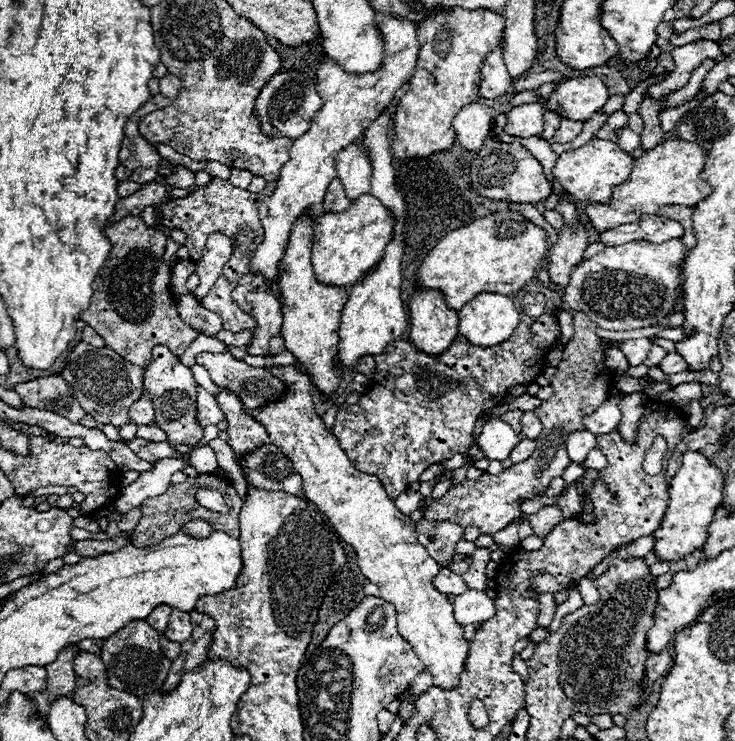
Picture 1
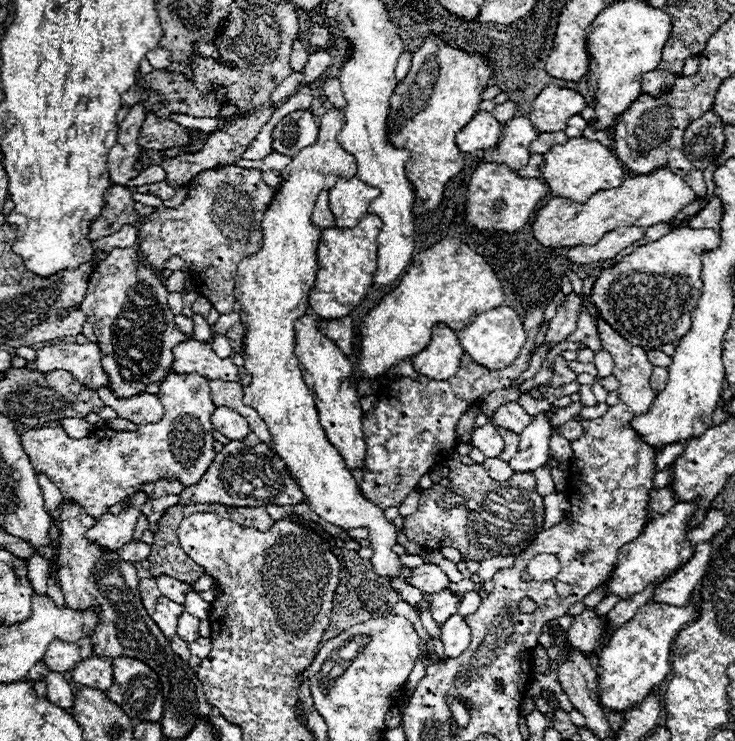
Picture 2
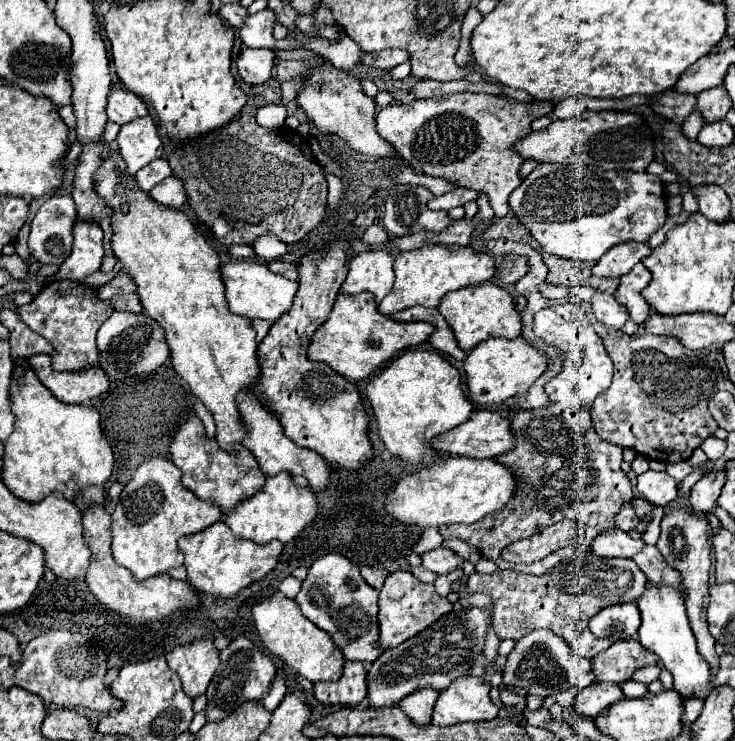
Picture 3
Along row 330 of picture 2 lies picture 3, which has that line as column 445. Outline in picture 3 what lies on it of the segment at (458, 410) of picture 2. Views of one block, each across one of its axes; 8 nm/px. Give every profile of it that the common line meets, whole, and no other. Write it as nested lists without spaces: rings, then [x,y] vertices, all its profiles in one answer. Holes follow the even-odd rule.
[[[570,302],[544,308],[534,316],[534,334],[564,352],[564,368],[544,386],[550,400],[546,408],[510,412],[510,428],[514,432],[516,446],[494,460],[512,468],[518,480],[518,492],[514,492],[510,504],[494,512],[494,516],[486,516],[468,526],[440,526],[438,532],[444,538],[460,538],[470,546],[476,546],[480,554],[492,560],[500,570],[516,570],[540,576],[560,562],[558,552],[548,554],[540,562],[516,566],[502,558],[502,550],[512,542],[530,538],[546,526],[566,518],[576,520],[578,526],[584,528],[584,542],[590,546],[598,534],[614,528],[612,518],[626,500],[632,500],[632,488],[628,476],[620,468],[622,448],[602,440],[592,428],[590,406],[594,398],[612,382],[612,360],[604,350],[602,338],[588,322],[586,312]]]

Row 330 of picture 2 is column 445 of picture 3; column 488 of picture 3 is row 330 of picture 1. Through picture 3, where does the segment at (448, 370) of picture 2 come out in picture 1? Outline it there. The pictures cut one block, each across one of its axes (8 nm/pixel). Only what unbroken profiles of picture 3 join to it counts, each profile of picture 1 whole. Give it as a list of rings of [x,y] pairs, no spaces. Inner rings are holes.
[[[416,288],[408,302],[410,340],[426,354],[442,354],[458,336],[458,312],[448,308],[440,290]]]

